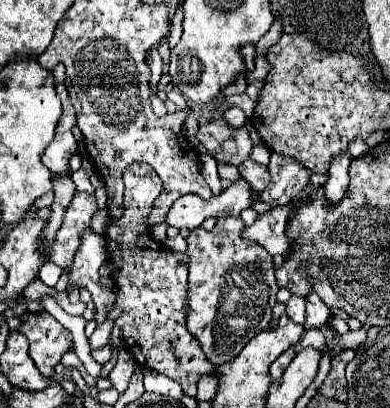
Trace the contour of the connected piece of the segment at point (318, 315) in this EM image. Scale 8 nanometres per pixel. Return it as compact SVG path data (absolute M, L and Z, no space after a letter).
M310 292L310 296L306 296L306 322L304 322L306 330L324 326L328 318L330 318L330 308L322 304L322 300L318 300L316 292Z

